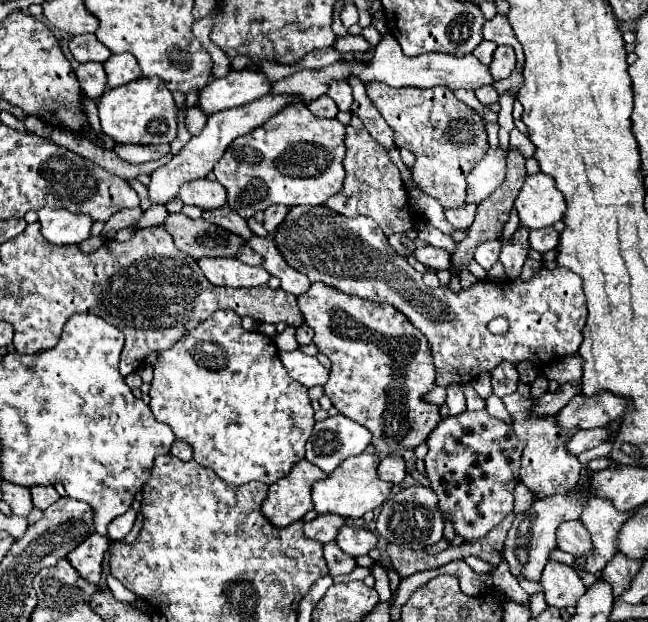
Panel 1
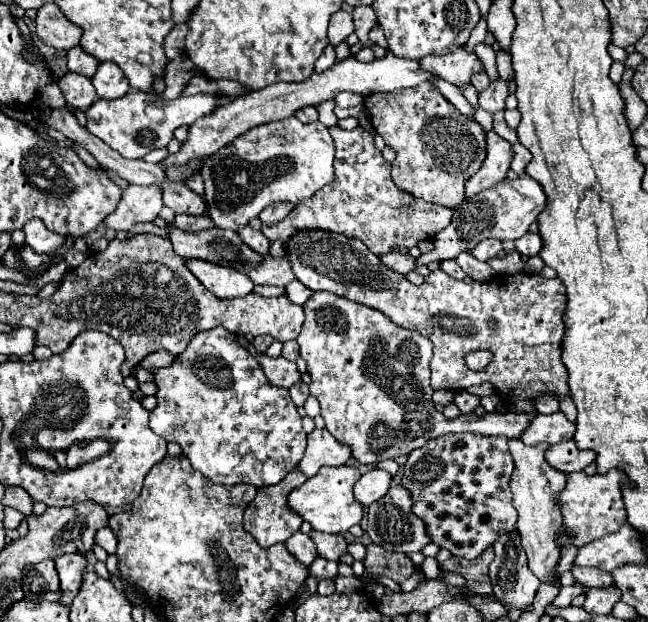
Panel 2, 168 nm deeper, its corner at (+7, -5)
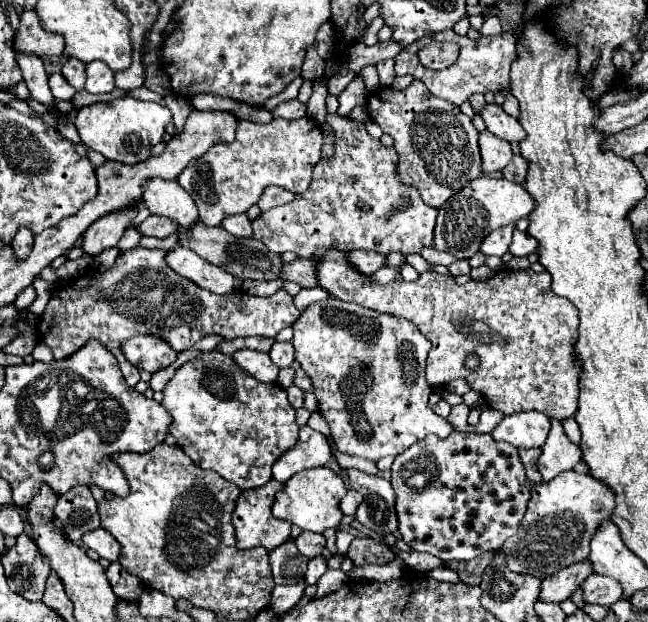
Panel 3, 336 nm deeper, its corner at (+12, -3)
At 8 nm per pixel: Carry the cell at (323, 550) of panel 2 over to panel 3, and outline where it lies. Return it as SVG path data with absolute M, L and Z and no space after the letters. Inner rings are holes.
M302 531L300 537L296 537L296 545L300 549L300 553L304 553L308 559L322 555L324 547L326 547L326 539L322 533L312 533L312 531Z

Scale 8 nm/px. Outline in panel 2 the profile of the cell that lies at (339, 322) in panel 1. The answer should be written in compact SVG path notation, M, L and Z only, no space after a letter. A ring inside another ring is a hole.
M327 291L313 293L303 305L305 323L297 335L299 357L307 363L307 373L311 375L309 391L317 397L321 405L321 417L325 419L327 431L351 449L351 457L359 463L375 465L383 459L395 459L399 455L409 455L413 449L423 447L429 439L447 433L479 433L479 435L503 435L507 439L517 439L533 415L525 413L485 413L485 415L461 415L457 419L447 419L433 405L434 390L430 385L430 361L433 345L427 337L417 331L403 329L395 325L381 311L353 303L349 299L337 297Z

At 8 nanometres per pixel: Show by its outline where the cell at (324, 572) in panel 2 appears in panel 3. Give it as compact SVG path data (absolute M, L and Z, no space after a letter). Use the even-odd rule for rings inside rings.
M318 555L318 557L314 557L310 563L308 563L308 571L306 571L306 583L308 585L316 585L316 581L326 573L326 559L322 557L322 555Z

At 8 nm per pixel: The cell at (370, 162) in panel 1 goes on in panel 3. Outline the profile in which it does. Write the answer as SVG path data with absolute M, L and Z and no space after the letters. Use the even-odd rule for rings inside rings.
M340 115L326 117L326 129L332 131L334 137L334 155L330 159L322 159L314 167L314 177L310 189L294 197L294 201L280 205L276 209L264 211L256 221L252 221L254 237L260 239L270 251L284 253L292 251L298 257L316 257L320 251L328 247L352 251L352 249L372 249L384 255L392 251L400 251L402 255L418 253L422 247L432 245L432 231L436 225L438 211L428 207L414 187L404 187L394 177L396 151L394 147L384 147L380 139L368 135L366 125L352 121Z

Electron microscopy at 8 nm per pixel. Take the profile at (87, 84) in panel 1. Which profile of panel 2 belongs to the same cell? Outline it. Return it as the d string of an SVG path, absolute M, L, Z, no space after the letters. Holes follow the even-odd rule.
M67 73L57 81L57 85L63 91L69 109L83 109L85 111L97 99L91 79L83 77L83 75Z

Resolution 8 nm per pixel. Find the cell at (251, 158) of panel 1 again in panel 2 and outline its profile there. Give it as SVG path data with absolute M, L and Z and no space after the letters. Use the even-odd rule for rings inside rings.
M295 117L257 125L221 147L201 165L209 217L219 229L241 231L249 219L279 201L299 203L333 181L333 139L323 123L301 123Z

